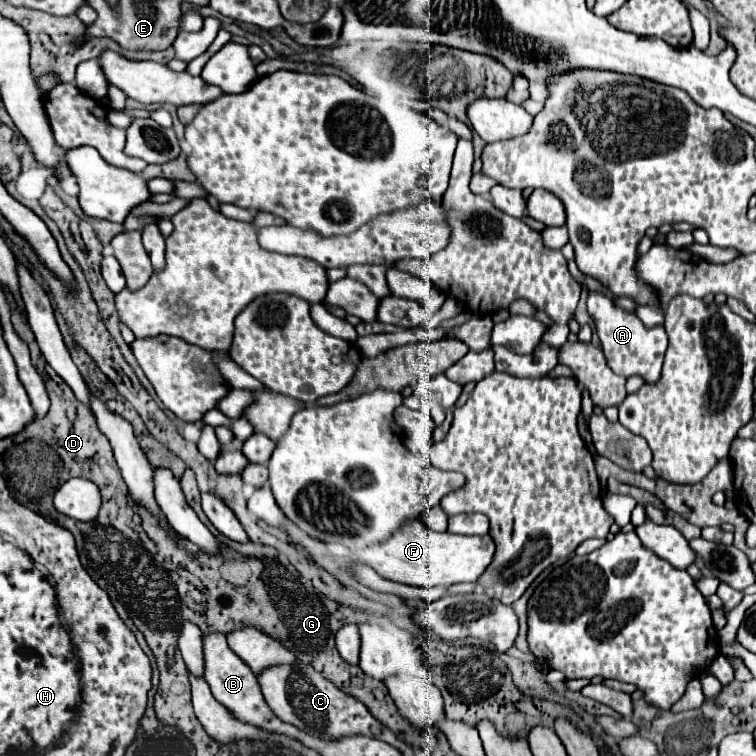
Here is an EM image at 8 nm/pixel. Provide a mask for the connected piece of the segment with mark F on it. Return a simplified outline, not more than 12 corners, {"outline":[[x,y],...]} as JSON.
{"outline":[[407,522],[361,552],[407,586],[477,582],[495,556],[485,536]]}

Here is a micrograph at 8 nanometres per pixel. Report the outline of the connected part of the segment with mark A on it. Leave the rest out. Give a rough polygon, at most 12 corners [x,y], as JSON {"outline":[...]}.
{"outline":[[589,292],[607,366],[645,384],[661,378],[663,326]]}

